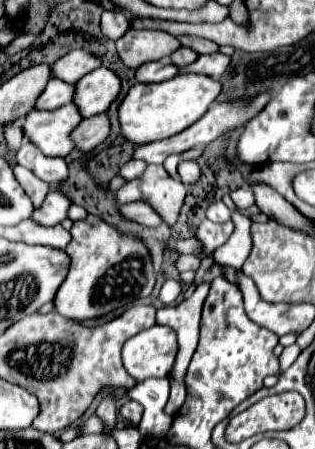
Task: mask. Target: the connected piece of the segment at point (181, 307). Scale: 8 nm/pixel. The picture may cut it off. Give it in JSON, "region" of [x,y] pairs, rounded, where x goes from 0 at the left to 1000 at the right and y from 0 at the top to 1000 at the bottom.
{"region":[[[641,630],[616,644],[616,653],[597,661],[597,666],[578,666],[565,670],[559,679],[527,679],[527,684],[508,684],[502,697],[495,697],[495,719],[502,724],[527,724],[540,733],[552,733],[559,742],[559,759],[565,759],[565,786],[559,786],[559,804],[552,804],[552,817],[540,826],[540,853],[546,853],[546,871],[540,871],[540,889],[527,898],[527,920],[533,924],[552,924],[584,889],[590,889],[590,853],[584,853],[584,835],[590,835],[590,822],[597,822],[597,808],[622,782],[622,764],[629,764],[629,737],[635,737],[635,684],[648,675],[648,657],[660,657],[660,630]]]}

